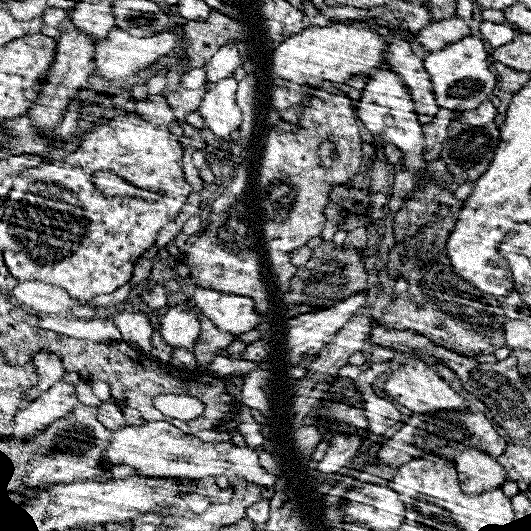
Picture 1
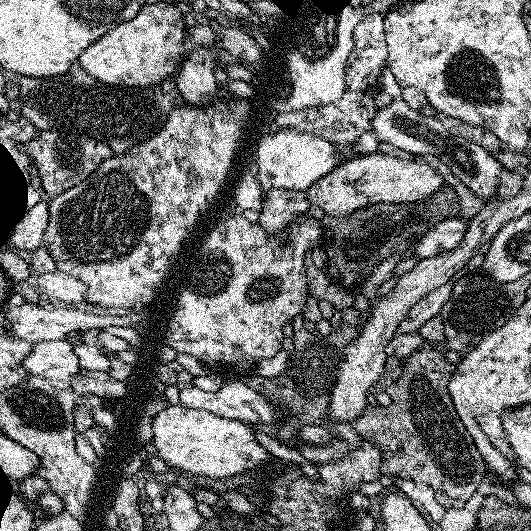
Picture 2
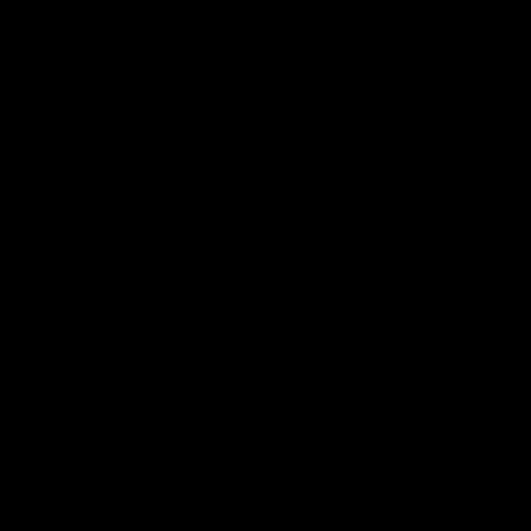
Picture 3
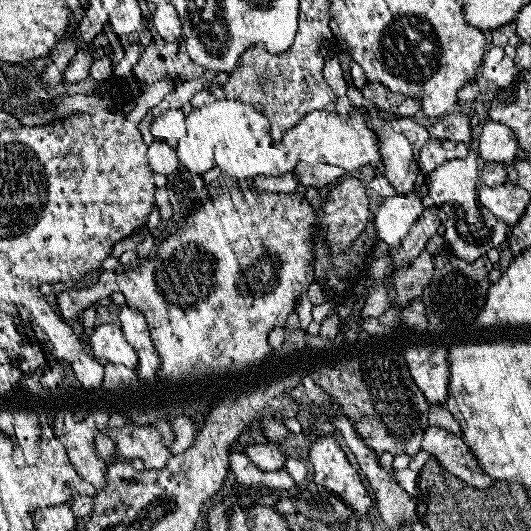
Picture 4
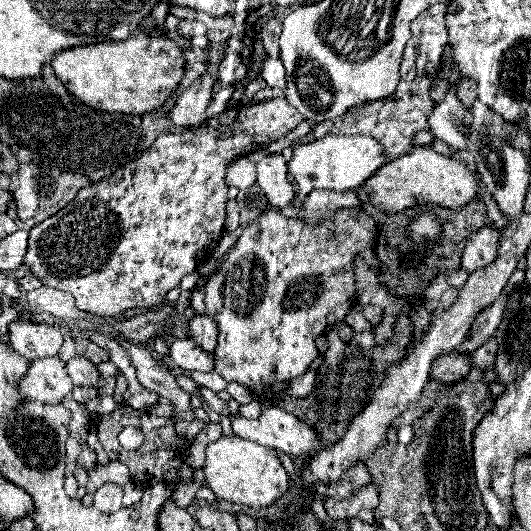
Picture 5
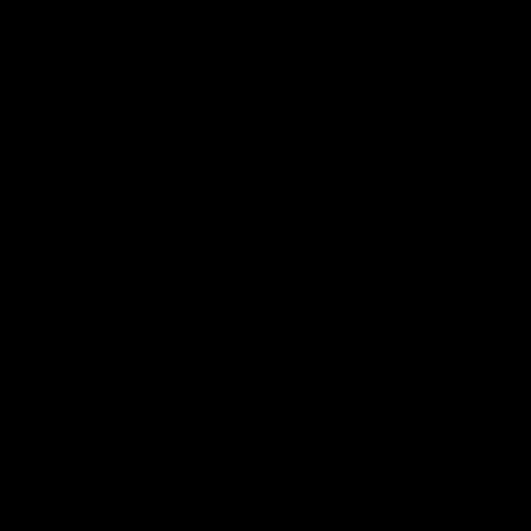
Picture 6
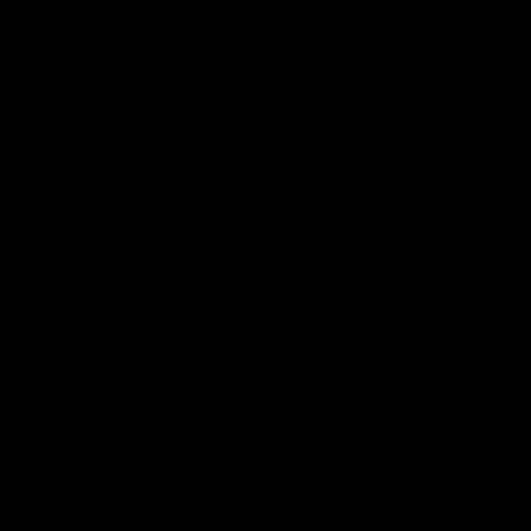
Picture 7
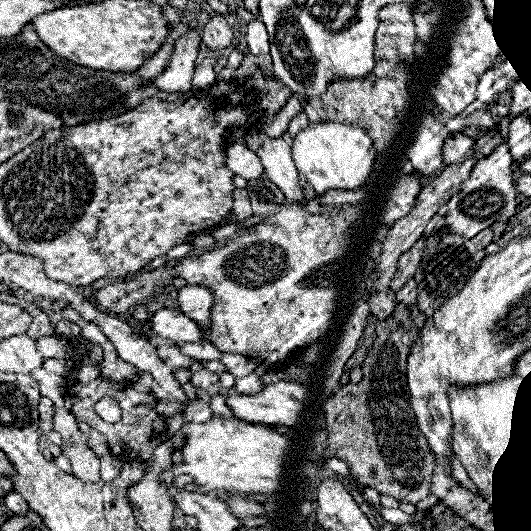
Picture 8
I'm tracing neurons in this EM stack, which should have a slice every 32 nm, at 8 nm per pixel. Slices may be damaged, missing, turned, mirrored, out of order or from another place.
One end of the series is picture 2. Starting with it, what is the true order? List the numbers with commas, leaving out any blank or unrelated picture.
2, 5, 8, 4, 1

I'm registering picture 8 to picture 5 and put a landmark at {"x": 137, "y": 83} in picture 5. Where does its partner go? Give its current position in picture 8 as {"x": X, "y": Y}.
{"x": 120, "y": 44}

